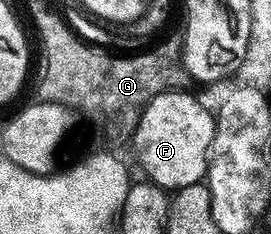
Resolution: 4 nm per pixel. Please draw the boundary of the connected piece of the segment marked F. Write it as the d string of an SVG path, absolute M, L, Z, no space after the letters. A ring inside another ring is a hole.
M188 91L163 93L142 111L140 122L132 135L136 157L144 168L143 176L165 191L199 185L208 172L208 152L214 139L216 119L213 110L195 101Z

